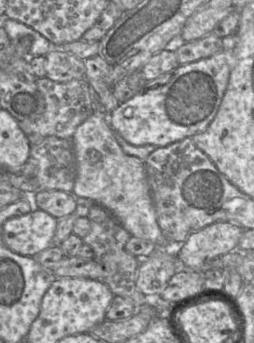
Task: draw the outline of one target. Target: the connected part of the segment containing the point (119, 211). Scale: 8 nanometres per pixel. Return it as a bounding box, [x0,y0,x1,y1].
[71,111,169,248]

